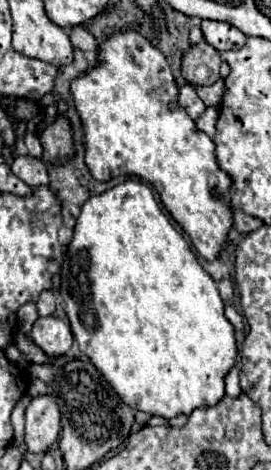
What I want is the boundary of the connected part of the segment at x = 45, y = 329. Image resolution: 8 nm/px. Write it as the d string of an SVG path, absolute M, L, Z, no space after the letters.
M39 317L33 325L31 339L47 355L65 355L73 345L71 329L59 317Z

